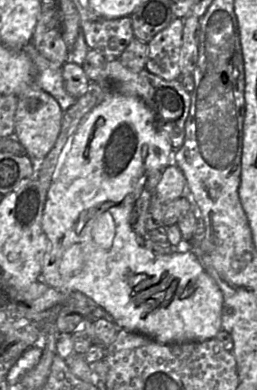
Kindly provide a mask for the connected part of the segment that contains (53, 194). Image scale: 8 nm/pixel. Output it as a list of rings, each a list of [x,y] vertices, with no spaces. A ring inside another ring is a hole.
[[[135,96],[106,97],[100,101],[80,123],[70,146],[67,148],[65,161],[52,181],[45,202],[42,216],[42,229],[49,240],[49,247],[44,254],[41,268],[41,279],[47,285],[61,292],[79,291],[90,298],[98,307],[106,310],[119,329],[143,334],[160,344],[203,342],[213,339],[222,330],[223,293],[215,280],[205,271],[197,255],[188,250],[168,255],[154,255],[137,242],[137,236],[130,226],[130,213],[140,195],[150,173],[164,169],[173,161],[174,149],[166,133],[159,128],[159,121],[154,113]]]

